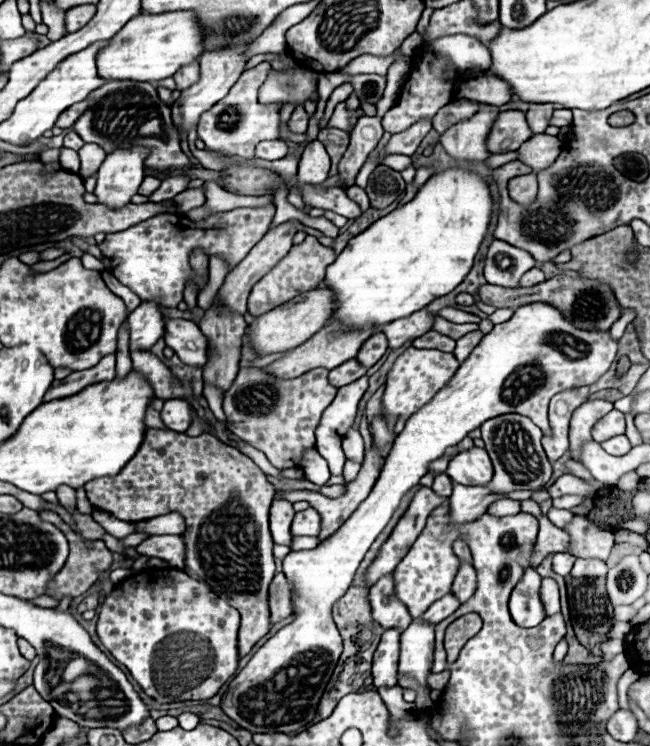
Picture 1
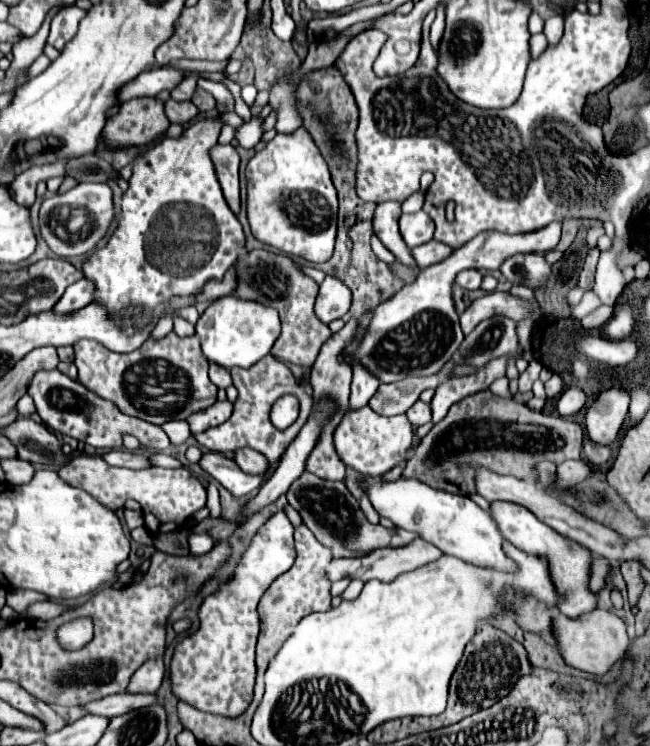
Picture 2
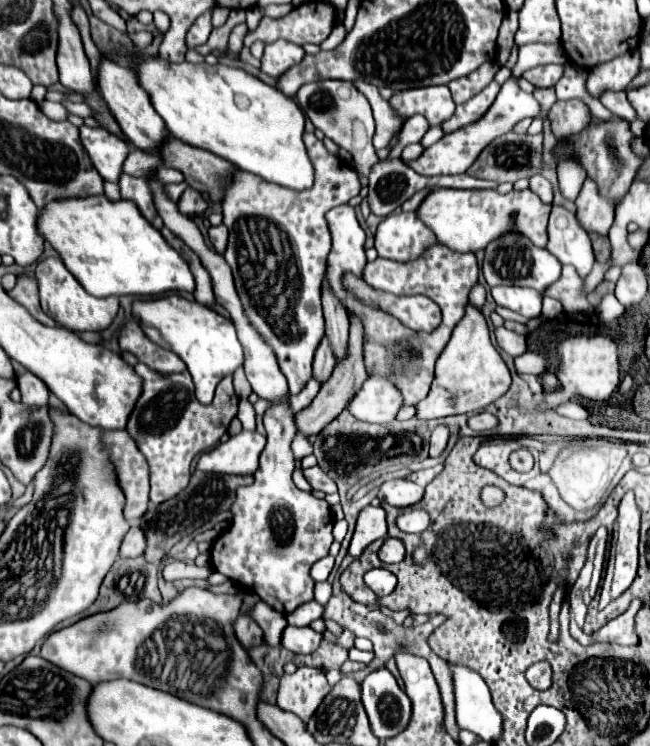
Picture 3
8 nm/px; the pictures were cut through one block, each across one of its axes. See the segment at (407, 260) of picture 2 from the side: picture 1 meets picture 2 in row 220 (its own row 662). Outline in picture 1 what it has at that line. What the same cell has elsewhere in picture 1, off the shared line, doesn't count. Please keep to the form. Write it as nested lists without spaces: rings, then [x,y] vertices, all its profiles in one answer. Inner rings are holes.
[[[386,630],[382,634],[382,640],[374,652],[374,686],[376,688],[392,688],[398,682],[398,654],[400,654],[400,632],[398,630]]]

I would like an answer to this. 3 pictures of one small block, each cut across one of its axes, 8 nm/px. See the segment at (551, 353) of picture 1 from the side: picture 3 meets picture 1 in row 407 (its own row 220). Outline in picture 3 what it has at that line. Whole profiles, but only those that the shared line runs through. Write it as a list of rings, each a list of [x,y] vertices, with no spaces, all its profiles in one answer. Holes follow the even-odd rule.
[[[436,188],[418,208],[418,216],[436,232],[440,244],[446,244],[456,252],[484,250],[492,240],[504,234],[518,232],[526,236],[534,246],[546,248],[548,244],[548,216],[550,206],[544,204],[532,190],[512,190],[500,194],[496,190],[448,190]]]

